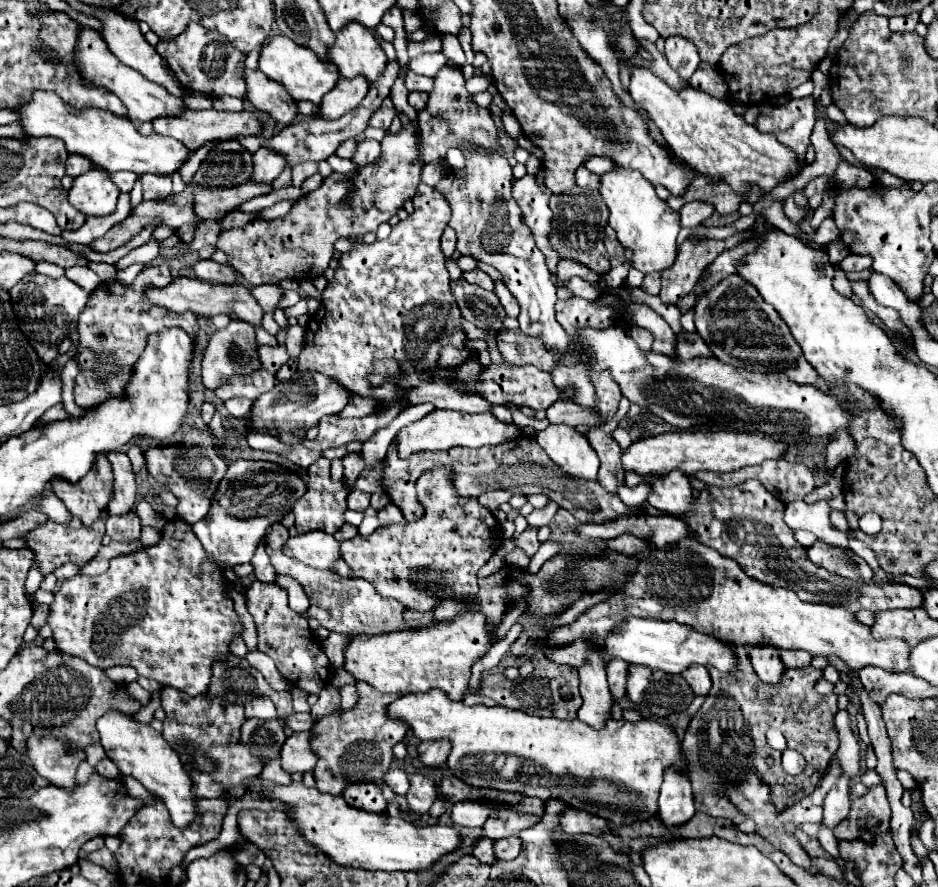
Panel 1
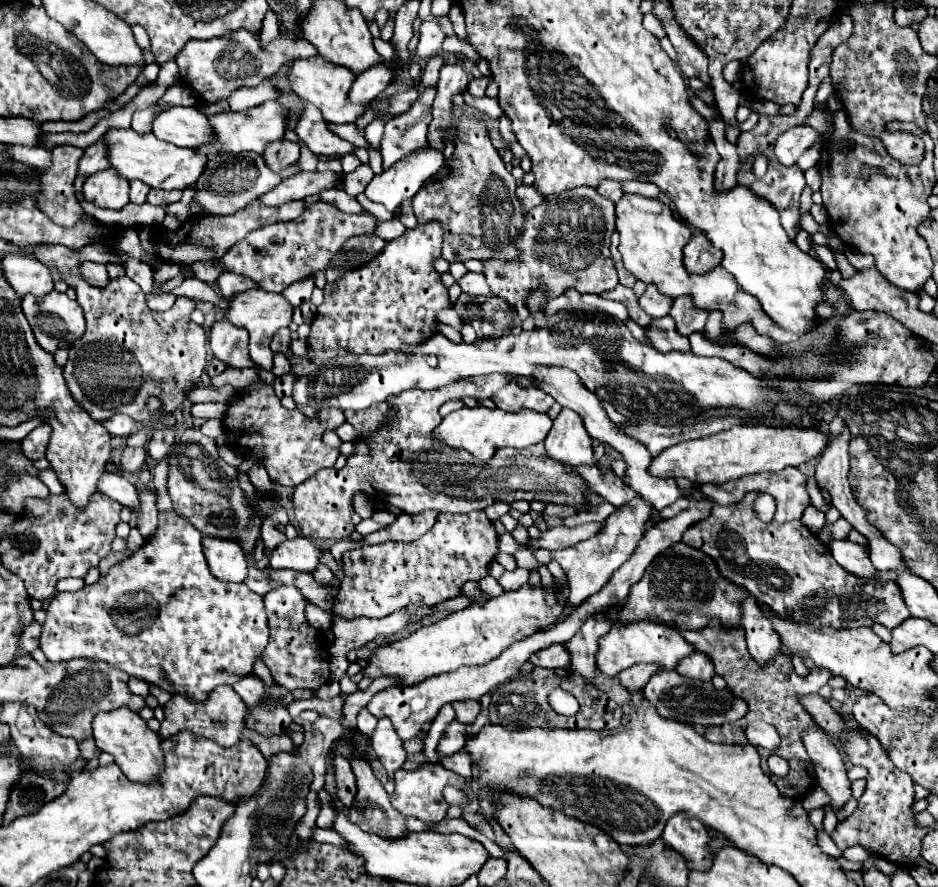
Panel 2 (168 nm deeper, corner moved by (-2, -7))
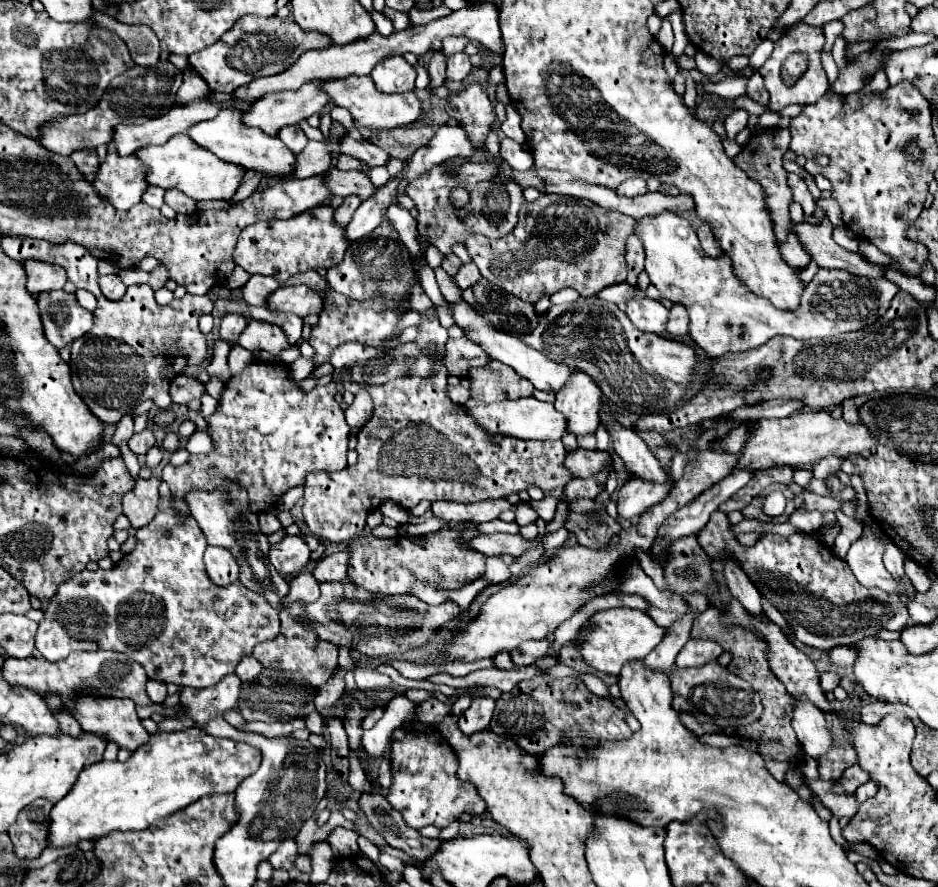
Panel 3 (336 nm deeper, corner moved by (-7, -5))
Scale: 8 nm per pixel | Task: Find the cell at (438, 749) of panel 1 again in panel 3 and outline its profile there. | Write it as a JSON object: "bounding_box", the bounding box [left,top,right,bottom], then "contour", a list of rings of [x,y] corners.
{"bounding_box":[459,697,495,735],"contour":[[[477,697],[471,701],[471,707],[459,715],[459,731],[463,735],[473,735],[473,733],[479,733],[483,729],[489,727],[489,721],[493,717],[493,711],[495,711],[495,701],[489,699],[489,697]]]}

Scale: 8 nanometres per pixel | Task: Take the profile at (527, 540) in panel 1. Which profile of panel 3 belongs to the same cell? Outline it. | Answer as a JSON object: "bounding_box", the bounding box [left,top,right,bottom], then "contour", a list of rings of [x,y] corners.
{"bounding_box":[515,503,537,527],"contour":[[[519,503],[519,505],[517,505],[515,515],[517,515],[517,519],[515,519],[515,521],[517,521],[517,525],[521,525],[521,527],[537,519],[537,513],[535,513],[531,507],[527,507],[525,503]]]}

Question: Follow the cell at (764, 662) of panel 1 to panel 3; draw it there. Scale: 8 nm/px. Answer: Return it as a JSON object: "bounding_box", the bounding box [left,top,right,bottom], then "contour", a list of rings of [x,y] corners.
{"bounding_box":[723,561,765,619],"contour":[[[727,561],[723,573],[725,573],[731,595],[747,609],[747,613],[753,617],[765,619],[765,611],[761,607],[761,595],[755,589],[755,585],[751,585],[749,577],[739,569],[739,565],[731,565],[731,561]]]}

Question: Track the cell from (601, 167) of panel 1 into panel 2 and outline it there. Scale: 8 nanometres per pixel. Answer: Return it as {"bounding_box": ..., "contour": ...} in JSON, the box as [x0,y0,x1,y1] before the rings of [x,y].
{"bounding_box":[622,181,660,197],"contour":[[[622,181],[622,189],[644,197],[658,197],[660,193],[660,189],[654,183],[646,183],[646,181]]]}

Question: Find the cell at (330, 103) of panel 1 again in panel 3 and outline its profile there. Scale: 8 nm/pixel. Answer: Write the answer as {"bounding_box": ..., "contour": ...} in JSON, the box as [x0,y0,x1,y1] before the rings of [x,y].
{"bounding_box":[371,55,415,93],"contour":[[[401,55],[381,61],[373,67],[371,79],[381,93],[405,93],[415,89],[415,67],[409,65]]]}

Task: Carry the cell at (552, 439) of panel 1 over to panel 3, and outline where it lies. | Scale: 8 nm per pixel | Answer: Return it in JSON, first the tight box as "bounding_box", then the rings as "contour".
{"bounding_box":[555,371,601,437],"contour":[[[581,371],[571,375],[571,381],[555,397],[555,409],[565,415],[567,433],[575,437],[595,435],[599,427],[597,409],[601,403],[601,391],[593,379]]]}

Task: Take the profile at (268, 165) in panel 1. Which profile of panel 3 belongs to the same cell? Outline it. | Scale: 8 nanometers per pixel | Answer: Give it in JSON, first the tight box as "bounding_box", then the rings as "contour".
{"bounding_box":[277,125,307,155],"contour":[[[291,125],[291,127],[287,127],[287,129],[281,129],[277,137],[279,137],[295,155],[301,153],[301,151],[305,149],[305,145],[307,145],[307,135],[305,135],[303,129],[297,127],[297,125]]]}

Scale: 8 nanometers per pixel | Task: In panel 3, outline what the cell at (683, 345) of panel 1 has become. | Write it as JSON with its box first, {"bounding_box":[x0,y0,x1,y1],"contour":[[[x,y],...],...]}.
{"bounding_box":[627,289,669,337],"contour":[[[637,289],[635,297],[627,301],[627,317],[631,323],[635,323],[637,329],[645,333],[655,333],[661,337],[669,337],[667,333],[667,321],[669,321],[669,309],[665,309],[659,301],[647,299],[643,291]]]}

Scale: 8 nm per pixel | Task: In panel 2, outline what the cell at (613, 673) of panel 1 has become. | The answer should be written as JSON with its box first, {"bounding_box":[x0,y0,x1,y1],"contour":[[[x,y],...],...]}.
{"bounding_box":[618,663,660,693],"contour":[[[640,663],[640,665],[628,667],[626,671],[622,671],[622,673],[618,675],[618,679],[620,679],[620,683],[622,683],[628,691],[636,693],[636,691],[640,691],[640,689],[650,681],[650,677],[652,677],[658,669],[660,669],[660,667],[654,667],[654,665],[650,665],[650,663]]]}

